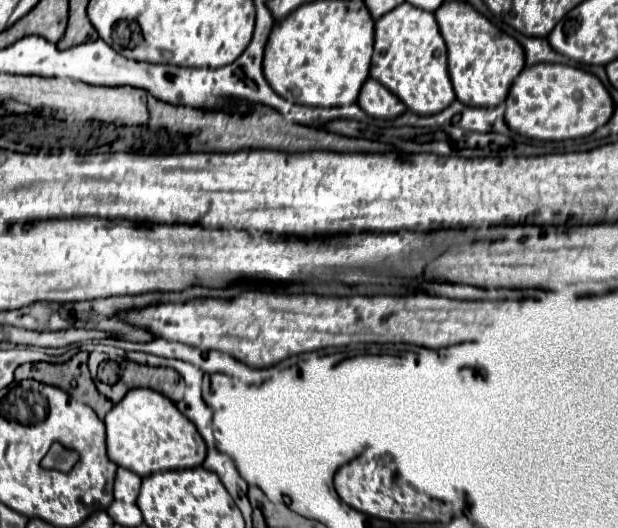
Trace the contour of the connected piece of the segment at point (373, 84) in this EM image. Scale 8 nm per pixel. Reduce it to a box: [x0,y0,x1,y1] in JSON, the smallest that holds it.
[358,78,406,118]

